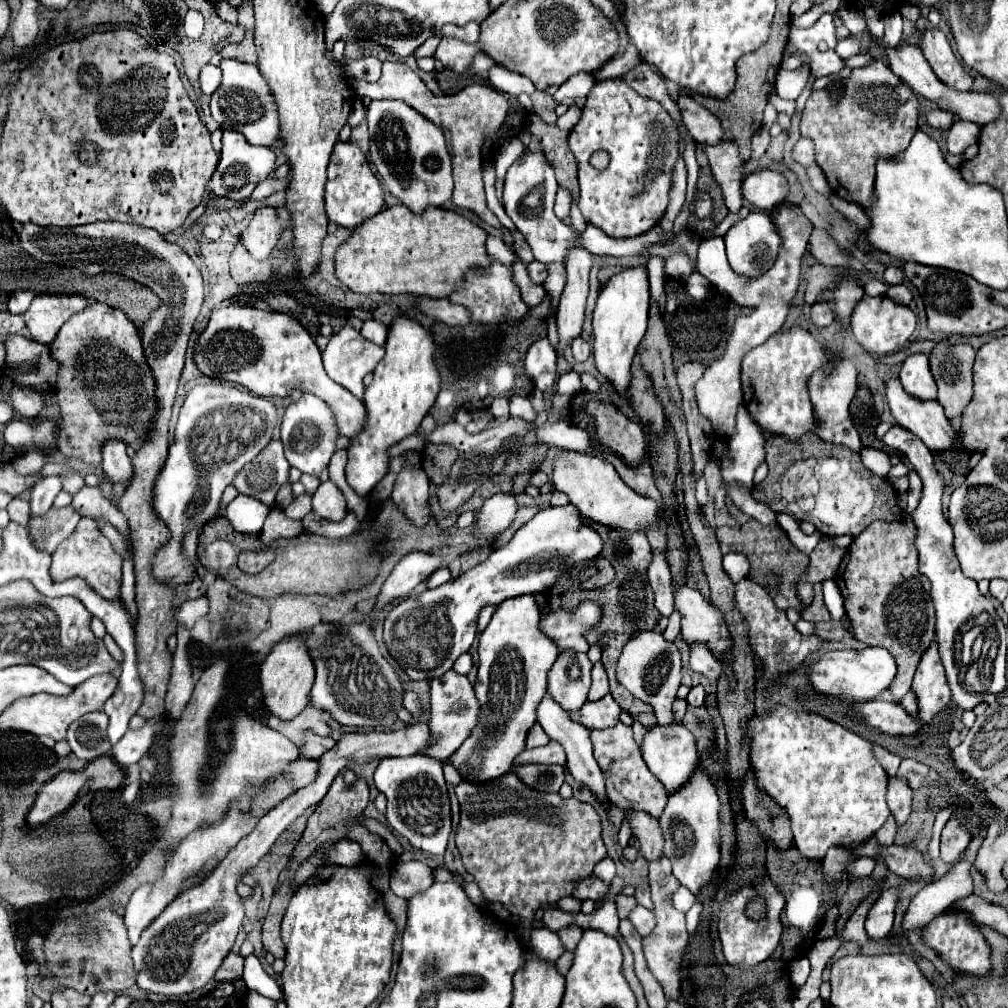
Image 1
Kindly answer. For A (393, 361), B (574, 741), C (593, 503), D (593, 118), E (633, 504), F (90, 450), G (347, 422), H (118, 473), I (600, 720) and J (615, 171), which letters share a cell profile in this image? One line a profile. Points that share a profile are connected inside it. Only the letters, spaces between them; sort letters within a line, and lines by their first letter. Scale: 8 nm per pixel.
A
B
C E
D J
F
G
H
I

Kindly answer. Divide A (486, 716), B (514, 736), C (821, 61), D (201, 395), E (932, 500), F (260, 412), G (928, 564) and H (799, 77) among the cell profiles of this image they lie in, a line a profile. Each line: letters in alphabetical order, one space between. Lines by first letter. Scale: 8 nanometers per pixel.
A B
C
D F
E G
H

